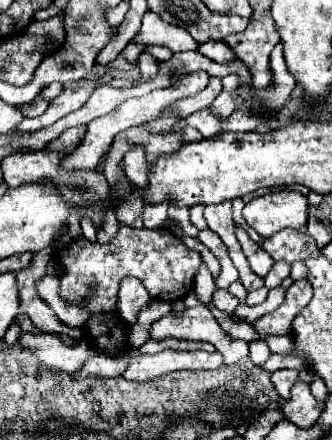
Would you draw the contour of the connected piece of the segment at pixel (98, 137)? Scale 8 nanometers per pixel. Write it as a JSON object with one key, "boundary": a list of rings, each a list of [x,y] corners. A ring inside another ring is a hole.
{"boundary":[[[206,73],[188,75],[188,77],[184,77],[184,81],[178,81],[178,83],[172,85],[172,87],[166,87],[166,89],[162,89],[162,91],[152,91],[152,93],[148,93],[148,95],[144,95],[144,97],[138,97],[138,99],[128,99],[128,101],[124,101],[122,105],[118,105],[112,113],[94,119],[94,121],[88,125],[86,139],[80,143],[80,147],[78,147],[72,155],[68,155],[68,157],[64,159],[64,167],[66,167],[66,169],[96,169],[96,165],[98,165],[102,153],[106,153],[106,149],[108,149],[108,145],[112,143],[112,139],[114,139],[116,133],[120,133],[120,131],[124,131],[124,129],[128,129],[128,127],[146,125],[148,121],[154,121],[154,119],[162,117],[162,113],[164,113],[168,107],[172,107],[178,99],[200,93],[200,91],[208,85],[208,79],[210,79],[210,77],[208,77]]]}

